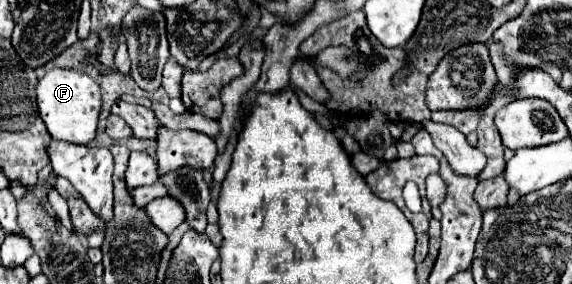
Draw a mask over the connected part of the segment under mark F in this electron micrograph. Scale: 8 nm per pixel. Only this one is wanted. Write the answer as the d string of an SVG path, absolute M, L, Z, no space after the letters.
M49 70L37 84L37 106L51 138L73 144L89 144L95 140L101 112L101 88L91 76L79 70Z

